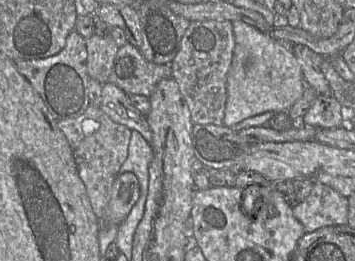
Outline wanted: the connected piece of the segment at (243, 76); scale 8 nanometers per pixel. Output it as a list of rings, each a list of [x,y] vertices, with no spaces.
[[[236,20],[232,24],[235,47],[227,73],[223,125],[233,127],[246,118],[267,111],[287,112],[300,99],[306,87],[292,48],[243,21]]]

